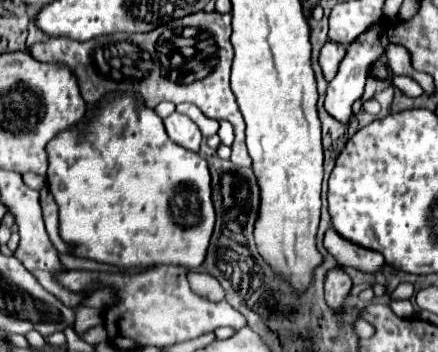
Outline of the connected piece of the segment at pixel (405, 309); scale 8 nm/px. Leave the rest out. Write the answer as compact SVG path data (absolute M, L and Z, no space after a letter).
M390 301L390 307L400 317L412 317L414 315L414 307L410 301Z

